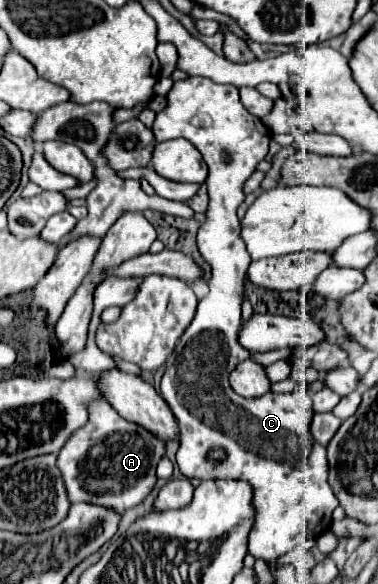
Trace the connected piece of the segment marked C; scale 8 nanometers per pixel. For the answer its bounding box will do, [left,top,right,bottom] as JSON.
[153,76,339,566]

